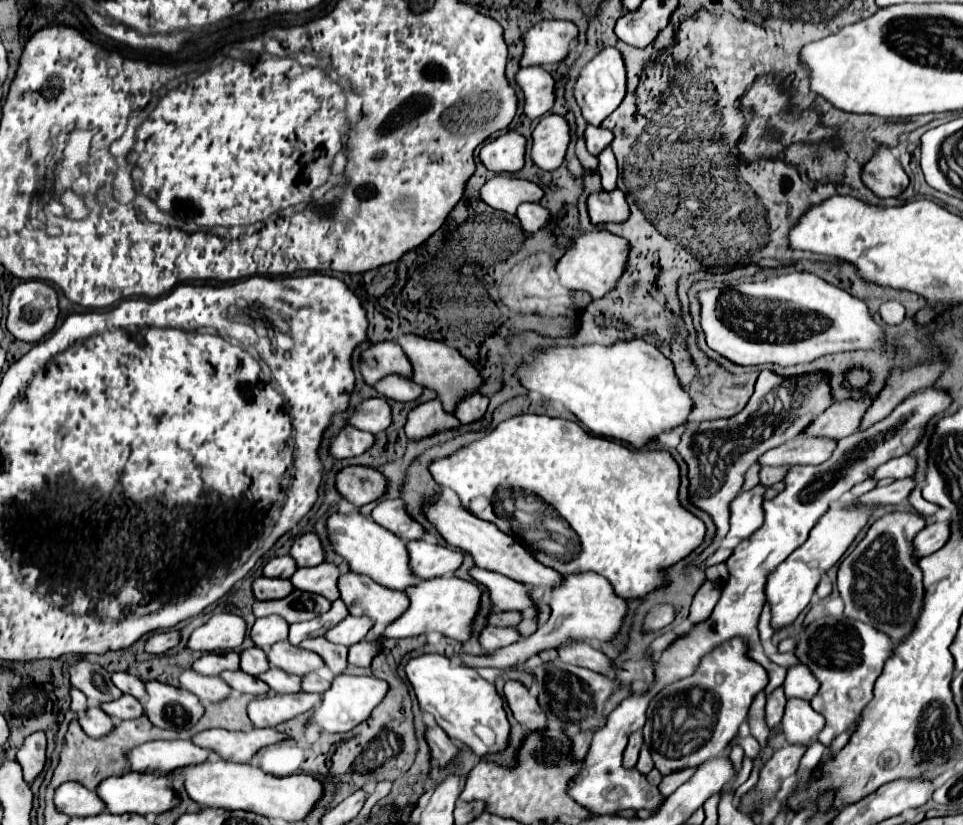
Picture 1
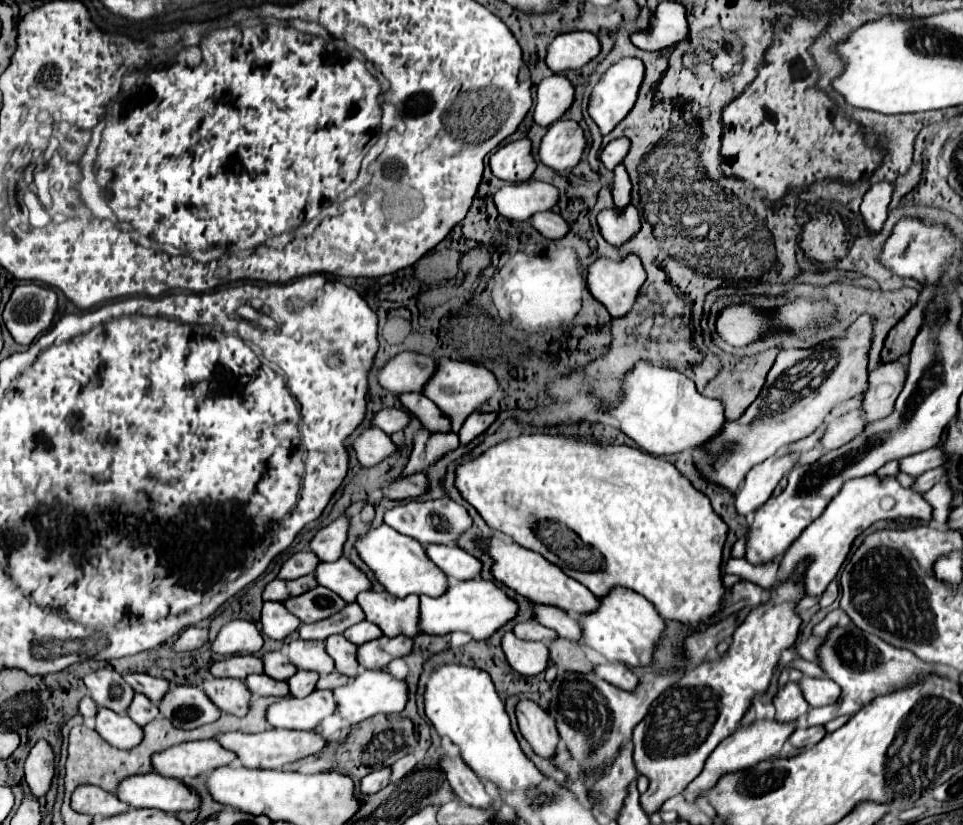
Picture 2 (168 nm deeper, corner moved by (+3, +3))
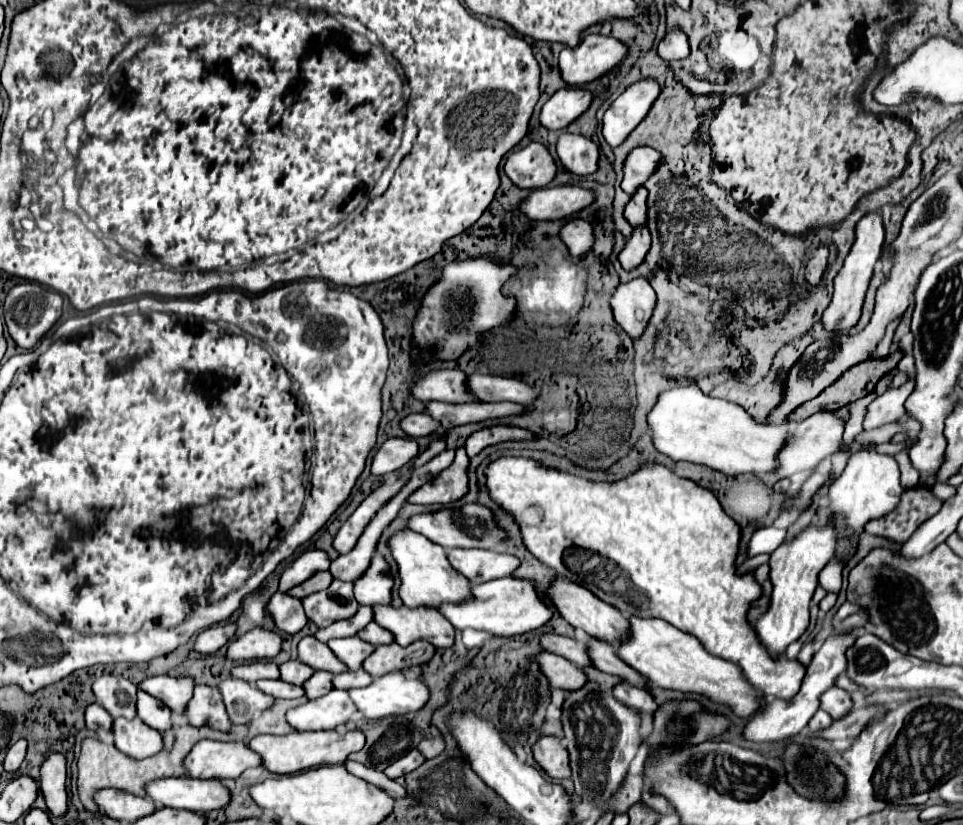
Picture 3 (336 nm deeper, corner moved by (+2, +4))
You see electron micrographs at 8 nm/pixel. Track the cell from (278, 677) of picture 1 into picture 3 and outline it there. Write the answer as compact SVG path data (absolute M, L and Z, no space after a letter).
M316 671L304 685L306 689L306 697L308 699L318 699L326 693L332 691L332 673L326 673L326 671Z

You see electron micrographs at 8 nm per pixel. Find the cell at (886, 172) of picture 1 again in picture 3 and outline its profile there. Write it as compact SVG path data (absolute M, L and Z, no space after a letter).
M868 213L866 217L862 217L856 225L856 241L844 261L844 267L840 269L840 273L834 279L834 297L832 303L828 305L828 309L822 315L822 327L826 331L846 331L852 329L862 313L862 303L864 303L864 295L868 291L870 279L872 279L872 271L876 261L880 259L882 253L882 243L884 243L884 227L882 227L882 219L876 213Z

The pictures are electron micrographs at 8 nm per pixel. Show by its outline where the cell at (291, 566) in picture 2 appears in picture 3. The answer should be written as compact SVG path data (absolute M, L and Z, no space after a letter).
M306 551L302 553L280 577L280 591L288 591L292 587L296 587L298 583L304 583L306 579L310 579L310 575L318 573L318 571L328 571L330 567L330 557L326 551Z

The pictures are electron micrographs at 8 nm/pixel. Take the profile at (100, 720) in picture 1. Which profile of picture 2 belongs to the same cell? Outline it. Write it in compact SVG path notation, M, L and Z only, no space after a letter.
M97 710L95 730L103 740L117 748L133 748L141 742L141 726L137 726L129 716L115 714L113 710Z

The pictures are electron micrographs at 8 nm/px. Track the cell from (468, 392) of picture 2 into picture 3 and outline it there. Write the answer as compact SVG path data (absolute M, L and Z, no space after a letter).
M468 375L470 391L482 401L514 401L520 405L530 405L538 399L538 393L524 381L498 375Z

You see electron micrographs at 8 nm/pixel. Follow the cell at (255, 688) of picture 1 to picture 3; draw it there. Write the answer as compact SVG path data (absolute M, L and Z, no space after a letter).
M258 681L256 687L276 699L298 699L304 695L304 687L292 685L292 683L284 683L284 681Z

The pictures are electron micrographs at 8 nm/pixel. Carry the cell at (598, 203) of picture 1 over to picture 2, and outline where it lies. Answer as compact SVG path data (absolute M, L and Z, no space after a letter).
M631 204L625 208L613 208L613 210L605 208L597 214L597 224L599 224L601 236L609 244L619 246L639 230L639 216Z

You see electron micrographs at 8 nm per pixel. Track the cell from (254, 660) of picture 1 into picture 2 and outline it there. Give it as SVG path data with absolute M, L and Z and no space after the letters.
M267 652L263 654L263 674L275 680L287 680L297 672L297 668L287 660L283 652Z

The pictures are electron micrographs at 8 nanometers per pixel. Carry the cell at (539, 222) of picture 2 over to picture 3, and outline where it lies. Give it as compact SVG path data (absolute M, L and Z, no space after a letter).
M570 219L562 225L560 231L562 241L566 243L566 247L570 249L572 257L580 257L584 253L588 253L594 245L594 231L592 225L584 219Z

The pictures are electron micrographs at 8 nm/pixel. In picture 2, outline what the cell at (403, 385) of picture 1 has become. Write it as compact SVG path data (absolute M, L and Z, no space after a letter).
M403 392L397 394L397 398L401 400L403 408L409 410L411 414L415 414L421 424L425 424L425 428L429 428L431 432L439 432L439 430L449 430L449 420L443 416L443 412L421 392Z

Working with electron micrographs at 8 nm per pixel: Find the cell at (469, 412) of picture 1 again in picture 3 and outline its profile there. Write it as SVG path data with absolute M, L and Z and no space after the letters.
M496 425L496 427L486 427L476 433L472 433L466 439L466 453L468 457L476 457L482 449L490 445L498 445L504 441L534 441L536 437L520 427L506 427L506 425Z

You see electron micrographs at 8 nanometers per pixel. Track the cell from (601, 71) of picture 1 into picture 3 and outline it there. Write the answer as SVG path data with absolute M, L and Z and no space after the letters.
M644 79L628 87L612 103L612 107L604 115L604 129L602 129L604 139L612 149L622 145L626 137L644 121L658 95L660 95L658 83L652 79Z

